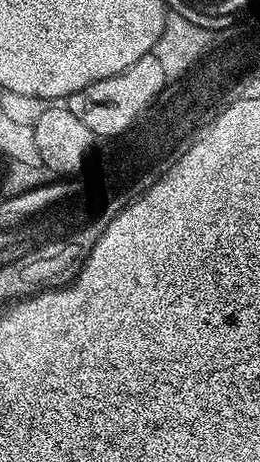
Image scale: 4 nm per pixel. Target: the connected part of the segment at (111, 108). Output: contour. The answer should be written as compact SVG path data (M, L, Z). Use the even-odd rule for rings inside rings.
M144 58L114 76L106 76L106 80L98 80L74 92L66 99L66 105L70 112L74 112L77 120L82 120L82 124L86 124L86 128L97 139L102 140L107 133L128 125L132 116L140 110L140 106L159 89L162 77L160 63L153 61L153 58Z

